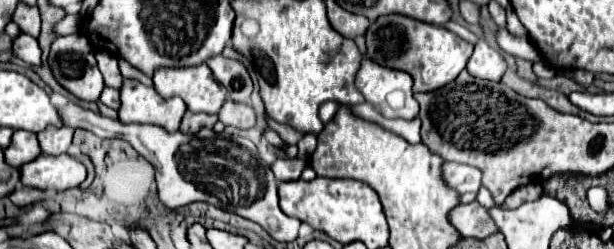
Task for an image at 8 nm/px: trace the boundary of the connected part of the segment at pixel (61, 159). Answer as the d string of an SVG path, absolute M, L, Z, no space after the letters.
M40 154L36 160L22 166L20 172L22 184L38 190L68 190L76 188L86 178L86 166L70 154Z

